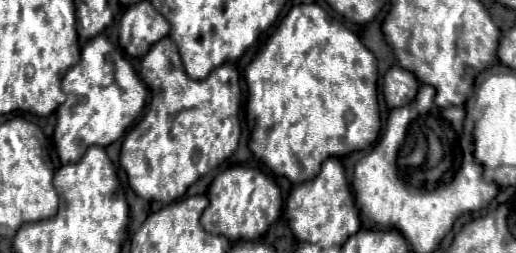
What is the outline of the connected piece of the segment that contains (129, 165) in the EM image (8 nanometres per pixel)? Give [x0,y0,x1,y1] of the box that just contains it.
[121,37,241,203]

